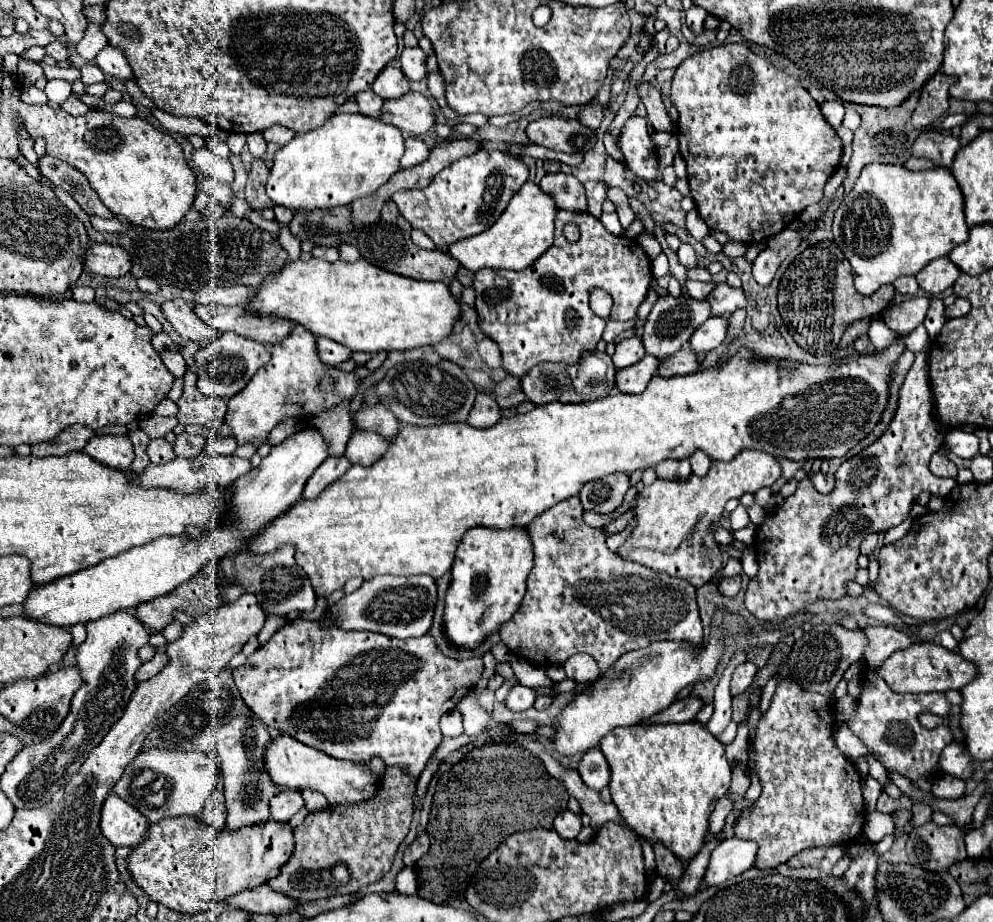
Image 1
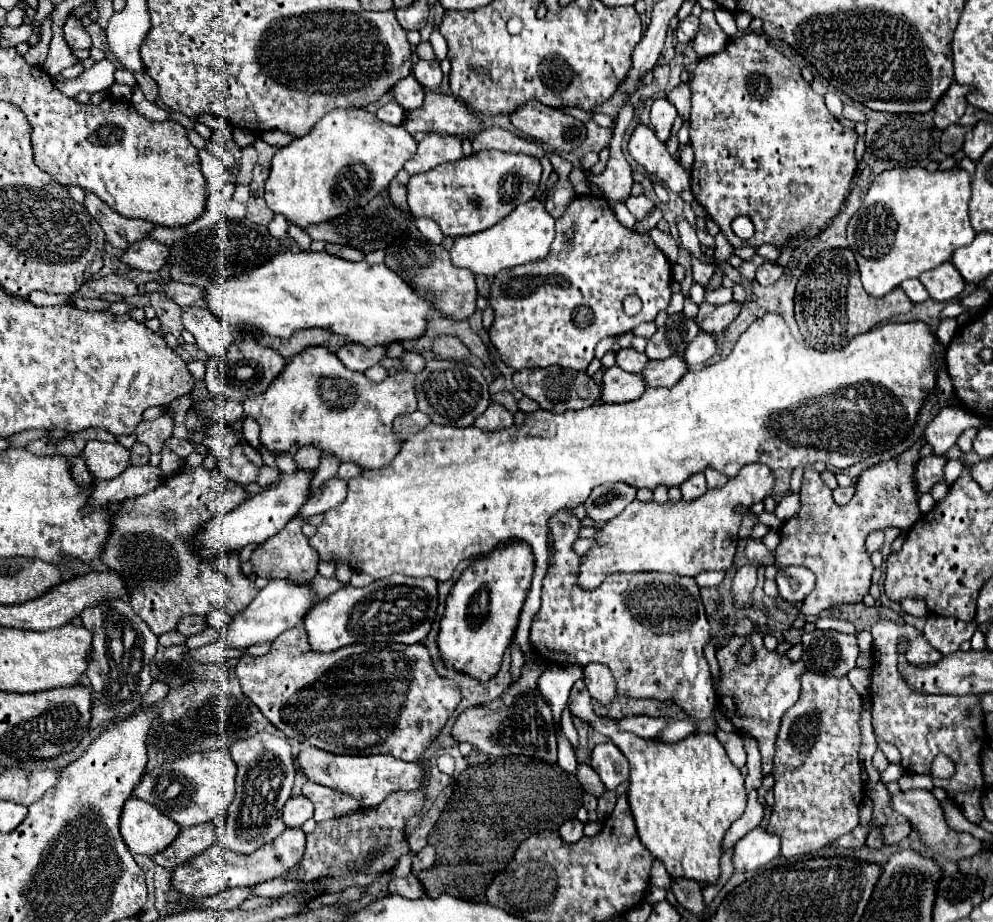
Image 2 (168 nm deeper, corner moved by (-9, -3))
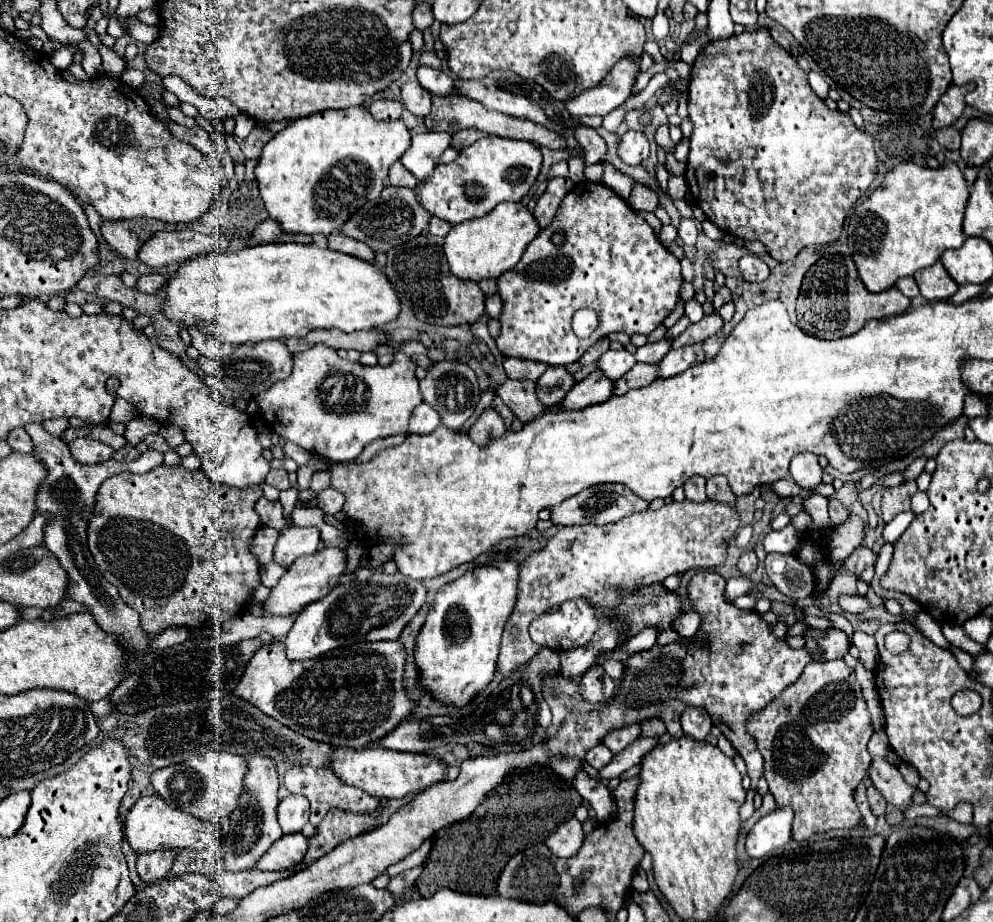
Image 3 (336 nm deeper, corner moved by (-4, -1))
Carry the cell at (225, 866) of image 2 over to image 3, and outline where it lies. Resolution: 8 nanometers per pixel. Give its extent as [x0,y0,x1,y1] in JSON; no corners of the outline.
[255,834,309,870]

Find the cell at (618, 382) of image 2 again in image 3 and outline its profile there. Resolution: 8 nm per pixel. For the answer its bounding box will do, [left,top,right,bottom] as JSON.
[553,370,613,410]

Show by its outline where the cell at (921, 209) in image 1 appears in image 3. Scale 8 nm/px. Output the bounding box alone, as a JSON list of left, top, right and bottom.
[847,162,969,294]

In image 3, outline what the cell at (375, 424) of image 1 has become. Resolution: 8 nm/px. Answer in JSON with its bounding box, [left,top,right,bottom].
[409,404,441,434]

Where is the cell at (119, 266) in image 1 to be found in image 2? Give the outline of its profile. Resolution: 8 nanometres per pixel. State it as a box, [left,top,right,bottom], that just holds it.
[120,238,168,272]

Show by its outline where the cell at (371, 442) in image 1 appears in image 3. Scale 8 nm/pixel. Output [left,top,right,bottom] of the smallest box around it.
[311,470,329,494]

